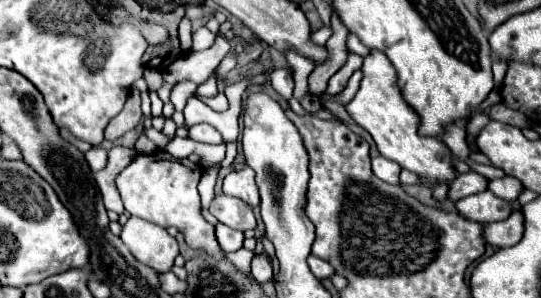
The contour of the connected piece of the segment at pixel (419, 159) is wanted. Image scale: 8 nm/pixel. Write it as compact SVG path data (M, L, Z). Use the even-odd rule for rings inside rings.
M371 49L371 53L363 59L363 81L357 95L345 105L347 113L355 123L359 123L377 143L377 149L383 157L393 159L403 169L411 173L419 173L423 187L433 187L439 183L449 185L457 171L453 167L453 155L449 147L437 137L419 137L419 117L417 113L405 103L401 89L397 87L397 73L389 59L381 53Z

